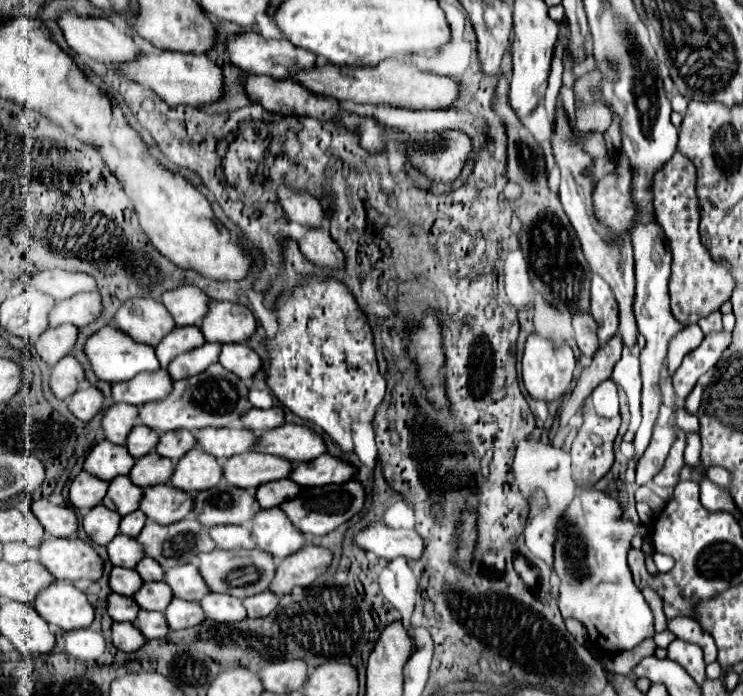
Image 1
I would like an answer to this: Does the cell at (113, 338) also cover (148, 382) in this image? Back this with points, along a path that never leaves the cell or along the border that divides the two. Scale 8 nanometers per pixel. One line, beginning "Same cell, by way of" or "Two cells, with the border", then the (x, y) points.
Two cells, with the border (112, 384), (130, 381), (130, 379), (133, 379), (136, 375), (139, 375), (141, 372), (154, 372), (161, 368)

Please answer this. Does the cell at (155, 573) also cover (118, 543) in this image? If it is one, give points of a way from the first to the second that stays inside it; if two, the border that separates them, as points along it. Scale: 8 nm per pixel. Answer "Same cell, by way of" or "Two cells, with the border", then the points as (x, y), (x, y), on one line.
Two cells, with the border (135, 569), (138, 566), (138, 563), (140, 563), (140, 561), (142, 561), (142, 559), (144, 559), (144, 557), (146, 556)

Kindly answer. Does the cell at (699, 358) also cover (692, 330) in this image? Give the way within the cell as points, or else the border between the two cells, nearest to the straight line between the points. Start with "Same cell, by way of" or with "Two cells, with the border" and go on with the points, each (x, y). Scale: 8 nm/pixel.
Two cells, with the border (671, 377), (673, 372), (682, 364), (684, 357), (690, 351), (696, 349), (705, 336)

